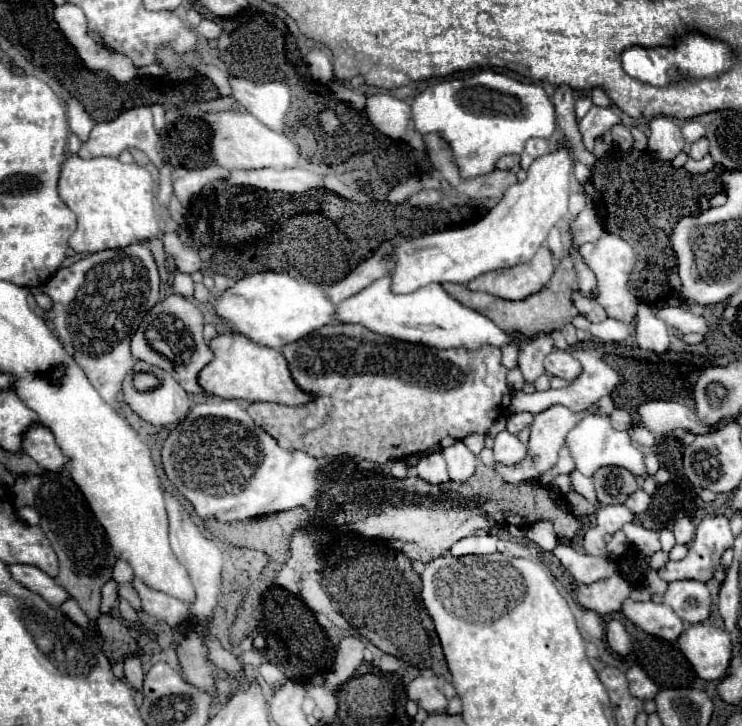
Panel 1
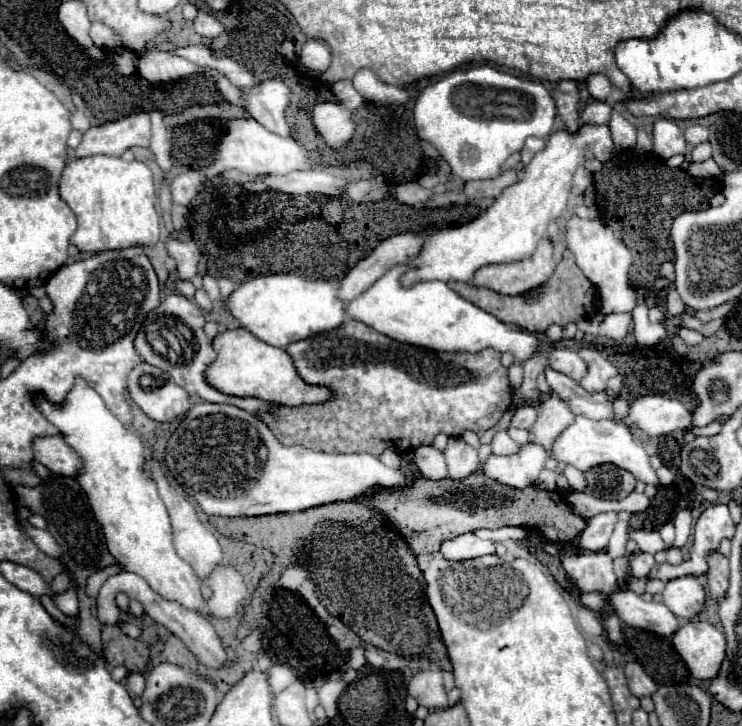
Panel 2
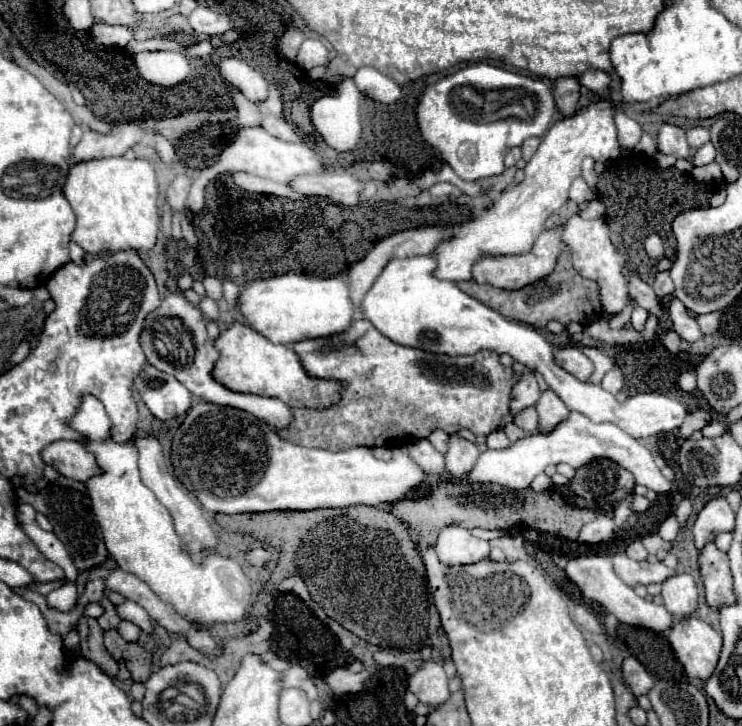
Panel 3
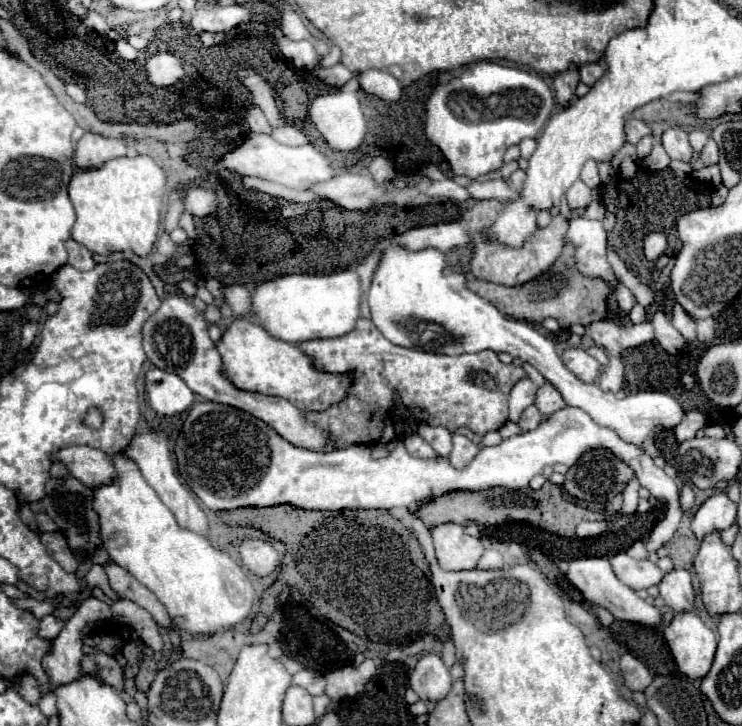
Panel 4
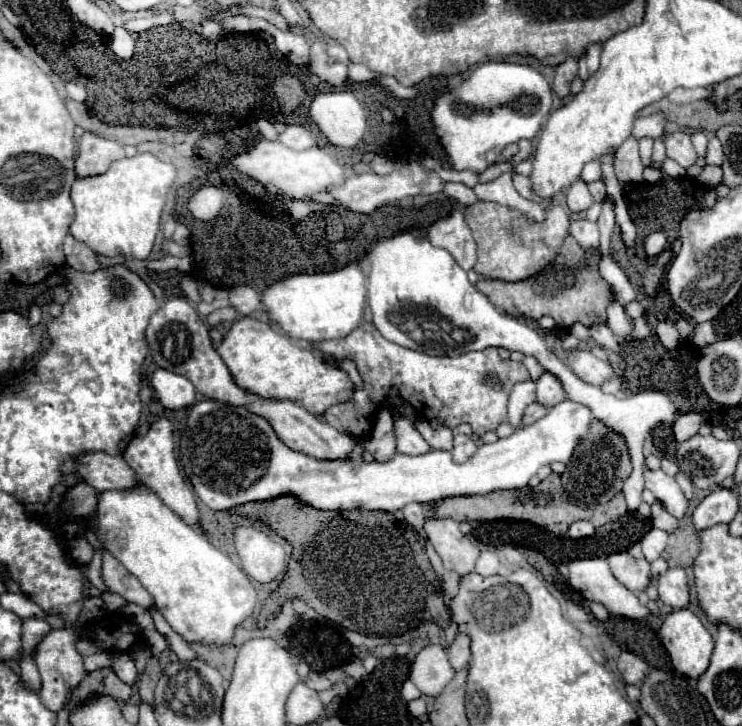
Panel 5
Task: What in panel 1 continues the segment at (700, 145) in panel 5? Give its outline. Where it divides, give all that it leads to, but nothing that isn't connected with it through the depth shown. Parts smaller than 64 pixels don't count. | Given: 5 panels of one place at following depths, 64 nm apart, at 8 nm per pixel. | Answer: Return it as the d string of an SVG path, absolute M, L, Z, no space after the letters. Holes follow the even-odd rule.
M688 120L686 124L684 124L684 138L686 138L686 142L696 142L696 140L700 140L702 136L706 136L706 130L704 130L704 126L702 124L698 124L698 122L694 122L694 120Z

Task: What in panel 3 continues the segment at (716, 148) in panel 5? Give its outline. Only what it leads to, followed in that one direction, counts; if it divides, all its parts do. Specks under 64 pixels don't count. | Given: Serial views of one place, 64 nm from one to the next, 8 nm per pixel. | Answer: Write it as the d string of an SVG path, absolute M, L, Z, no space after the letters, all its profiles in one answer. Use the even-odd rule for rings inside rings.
M708 142L708 144L704 144L700 150L694 152L694 156L692 156L692 164L694 164L694 166L706 166L706 164L714 162L714 156L716 156L714 144Z

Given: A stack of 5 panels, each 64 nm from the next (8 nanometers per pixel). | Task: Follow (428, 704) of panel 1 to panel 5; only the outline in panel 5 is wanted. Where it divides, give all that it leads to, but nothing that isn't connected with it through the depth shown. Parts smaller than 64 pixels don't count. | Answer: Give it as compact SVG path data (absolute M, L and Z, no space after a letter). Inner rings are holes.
M442 644L424 646L410 672L410 680L418 686L418 690L426 696L438 696L446 684L454 678L454 670L448 662L448 652Z

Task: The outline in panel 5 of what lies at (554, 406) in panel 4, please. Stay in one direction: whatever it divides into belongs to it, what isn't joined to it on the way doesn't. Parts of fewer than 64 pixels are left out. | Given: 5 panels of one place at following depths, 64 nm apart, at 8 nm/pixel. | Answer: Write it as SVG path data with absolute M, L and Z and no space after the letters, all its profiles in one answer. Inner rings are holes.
M544 370L542 376L536 380L536 390L538 390L538 398L536 398L536 400L538 400L540 404L546 404L546 406L554 406L554 404L558 404L560 400L564 400L564 396L566 396L560 380L558 380L554 374L546 372L546 370Z

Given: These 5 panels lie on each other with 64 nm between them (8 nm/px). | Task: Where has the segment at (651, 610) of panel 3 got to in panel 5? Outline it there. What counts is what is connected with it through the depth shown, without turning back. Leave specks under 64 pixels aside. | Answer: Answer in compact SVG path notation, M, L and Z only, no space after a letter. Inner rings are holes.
M604 558L574 560L568 564L568 570L572 588L582 592L586 600L594 600L606 606L610 614L634 620L642 620L650 614L650 610L642 606L638 598L612 576Z

